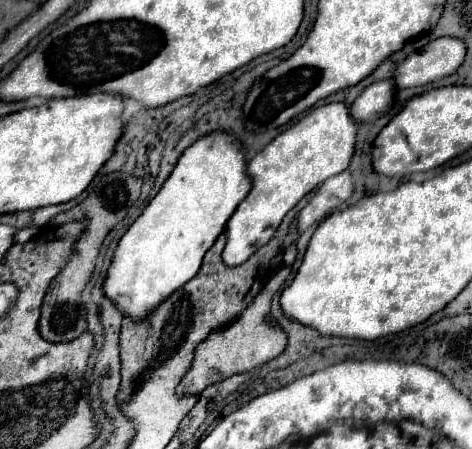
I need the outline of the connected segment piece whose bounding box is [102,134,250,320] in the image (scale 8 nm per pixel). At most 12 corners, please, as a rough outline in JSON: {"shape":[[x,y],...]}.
{"shape":[[228,134],[180,156],[102,286],[132,320],[196,276],[250,180]]}

